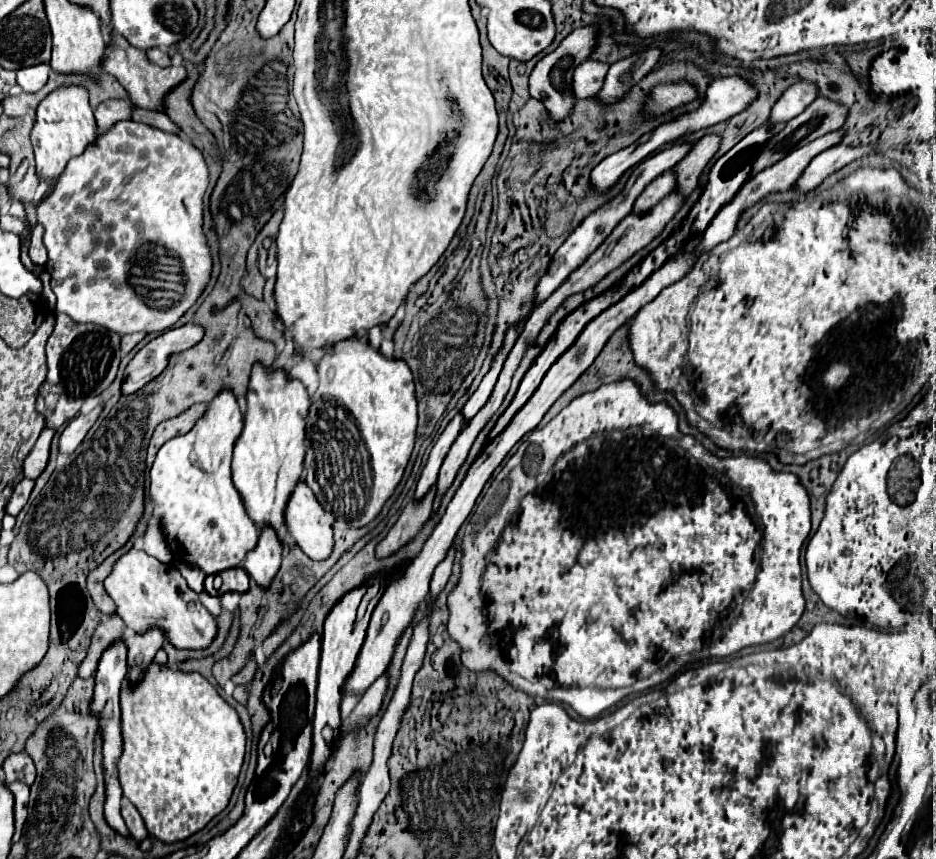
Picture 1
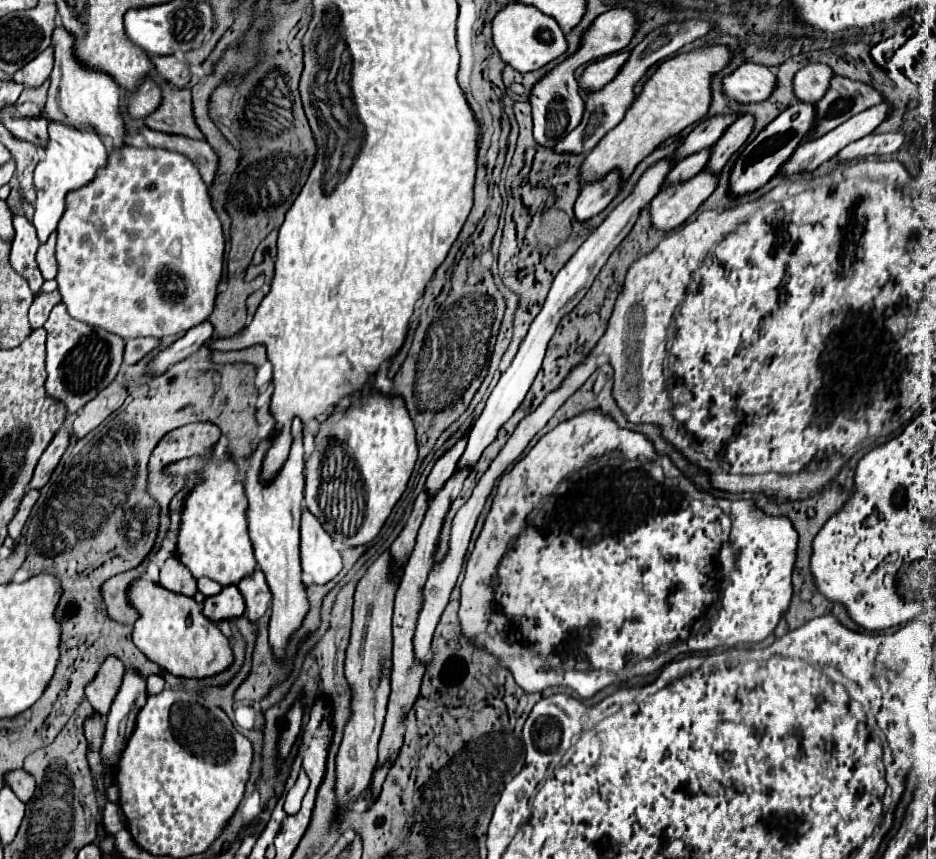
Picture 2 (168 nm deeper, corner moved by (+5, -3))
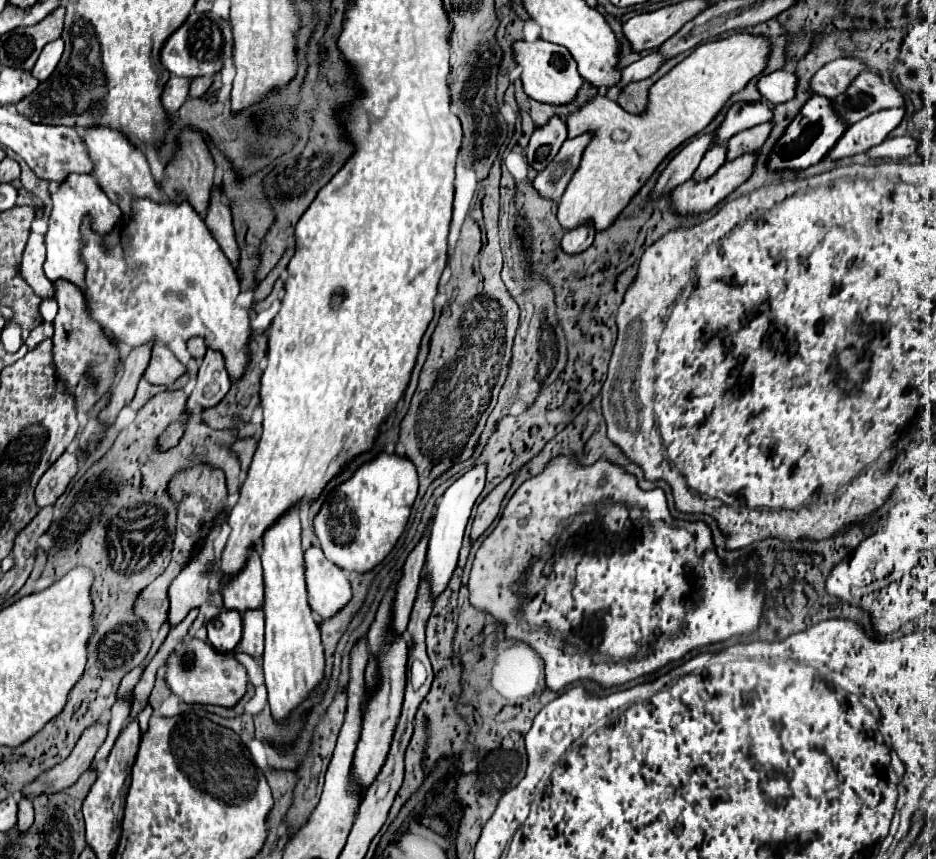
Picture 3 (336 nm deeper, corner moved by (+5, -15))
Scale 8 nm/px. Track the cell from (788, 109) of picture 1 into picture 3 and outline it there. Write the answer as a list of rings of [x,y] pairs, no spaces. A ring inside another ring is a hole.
[[[838,58],[816,72],[816,76],[812,78],[812,90],[814,94],[836,98],[846,92],[854,78],[864,70],[866,64],[858,58]]]

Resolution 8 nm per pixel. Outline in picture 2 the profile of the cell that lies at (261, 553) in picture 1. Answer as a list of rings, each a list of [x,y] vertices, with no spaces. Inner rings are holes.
[[[256,568],[250,576],[244,576],[238,584],[238,590],[246,600],[248,620],[250,622],[260,620],[266,614],[266,610],[270,606],[270,600],[272,600],[272,592],[268,588],[264,572],[260,568]]]

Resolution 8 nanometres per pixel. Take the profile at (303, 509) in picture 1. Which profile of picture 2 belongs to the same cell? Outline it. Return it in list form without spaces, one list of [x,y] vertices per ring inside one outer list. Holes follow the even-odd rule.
[[[304,510],[300,518],[300,558],[304,584],[326,584],[342,570],[334,540],[310,510]]]

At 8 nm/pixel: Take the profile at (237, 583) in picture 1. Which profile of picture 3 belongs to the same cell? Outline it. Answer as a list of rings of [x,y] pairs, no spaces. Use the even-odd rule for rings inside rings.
[[[220,612],[208,624],[208,640],[216,652],[228,654],[234,652],[242,636],[242,618],[238,612]]]

